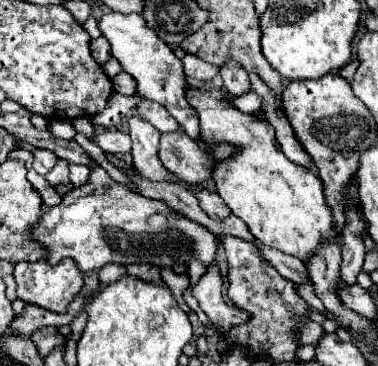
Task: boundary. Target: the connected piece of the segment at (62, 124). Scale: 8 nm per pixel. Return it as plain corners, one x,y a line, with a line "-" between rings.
48,120
48,130
58,136
58,138
64,138
64,140
72,140
74,138
74,128
70,122
66,120

